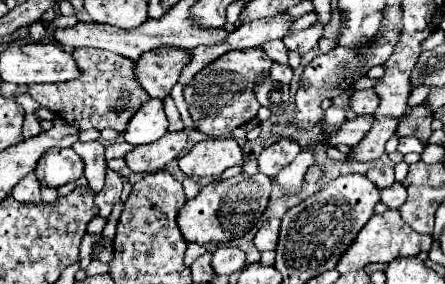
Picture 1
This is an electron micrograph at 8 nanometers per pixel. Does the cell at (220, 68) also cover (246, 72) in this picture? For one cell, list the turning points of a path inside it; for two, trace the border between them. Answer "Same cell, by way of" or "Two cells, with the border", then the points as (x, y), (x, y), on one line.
Same cell, by way of (228, 66)

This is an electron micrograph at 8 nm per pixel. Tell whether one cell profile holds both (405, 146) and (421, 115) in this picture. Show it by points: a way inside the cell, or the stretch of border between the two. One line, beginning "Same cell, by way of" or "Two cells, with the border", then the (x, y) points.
Two cells, with the border (400, 138), (406, 136), (415, 136), (425, 146)

